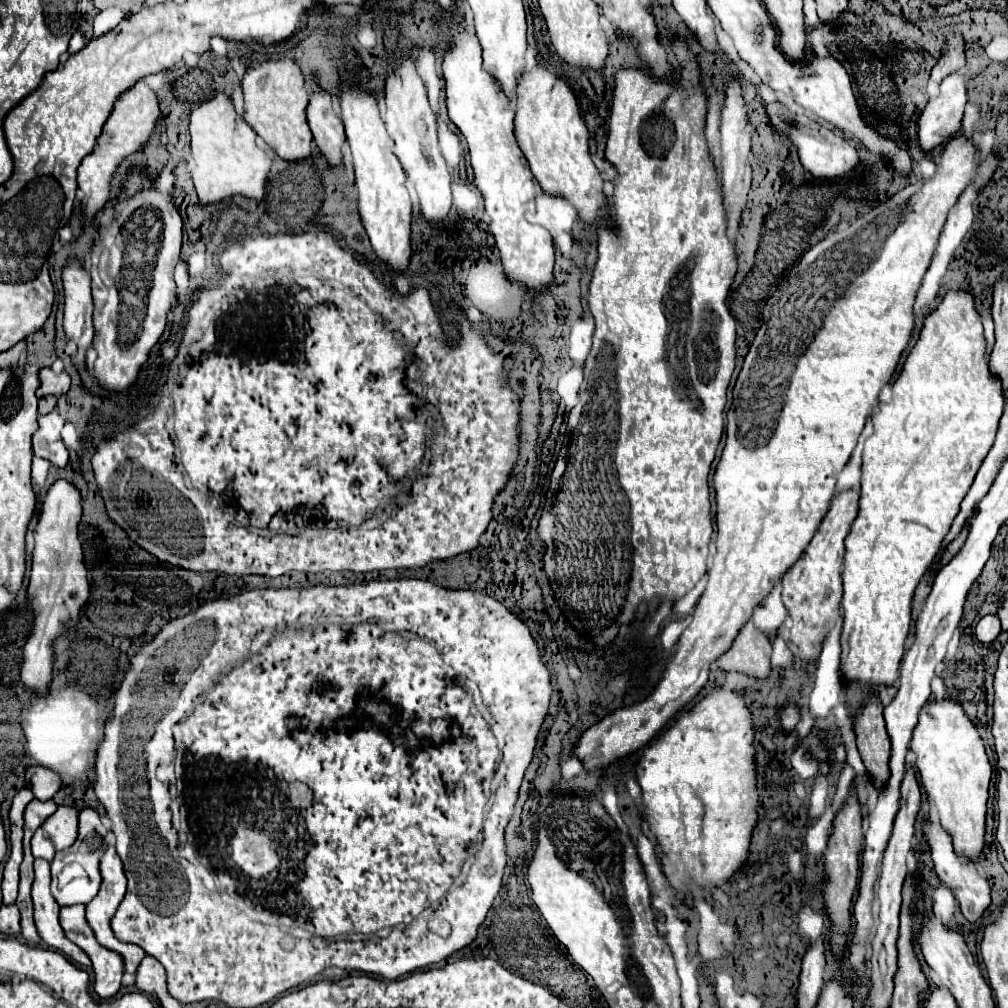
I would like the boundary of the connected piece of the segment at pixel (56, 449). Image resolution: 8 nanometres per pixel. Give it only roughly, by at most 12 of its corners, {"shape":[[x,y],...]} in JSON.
{"shape":[[57,410],[39,416],[33,452],[65,468],[69,452]]}

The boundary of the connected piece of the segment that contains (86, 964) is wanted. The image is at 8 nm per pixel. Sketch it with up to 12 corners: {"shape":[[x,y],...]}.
{"shape":[[35,858],[33,904],[41,940],[91,968],[91,960],[63,934],[59,904],[49,890],[49,862]]}

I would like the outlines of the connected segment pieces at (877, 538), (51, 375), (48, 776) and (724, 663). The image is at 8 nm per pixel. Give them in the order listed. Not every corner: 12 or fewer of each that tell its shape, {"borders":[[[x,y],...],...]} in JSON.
{"borders":[[[973,296],[925,318],[871,414],[845,538],[851,722],[1005,402]],[[51,368],[39,370],[41,386],[37,398],[61,396],[69,390],[67,372],[55,374]],[[29,766],[25,784],[37,800],[51,800],[61,786],[45,766]],[[747,622],[717,660],[755,680],[771,674],[769,638]]]}

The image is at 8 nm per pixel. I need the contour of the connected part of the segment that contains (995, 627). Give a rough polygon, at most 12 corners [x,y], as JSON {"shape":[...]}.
{"shape":[[993,614],[983,616],[975,636],[985,644],[1001,632],[1001,622]]}

